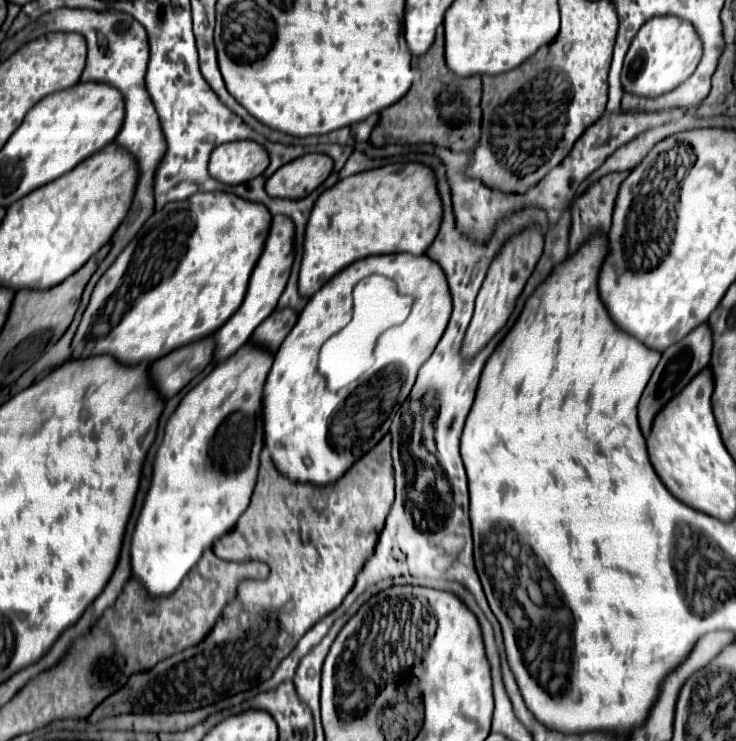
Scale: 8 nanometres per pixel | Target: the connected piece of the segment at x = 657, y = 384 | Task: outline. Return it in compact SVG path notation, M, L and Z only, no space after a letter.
M707 323L703 327L697 327L695 331L691 331L691 335L687 335L687 339L681 339L681 343L671 345L667 351L663 351L663 357L653 373L653 377L649 379L641 401L639 401L639 427L641 433L645 437L649 437L651 433L651 425L653 419L657 417L657 413L699 373L709 365L709 357L711 357L711 329L707 327Z

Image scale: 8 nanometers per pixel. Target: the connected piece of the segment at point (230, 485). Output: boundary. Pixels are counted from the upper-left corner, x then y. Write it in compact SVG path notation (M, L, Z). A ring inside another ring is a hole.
M245 343L239 353L231 355L227 363L219 363L219 367L215 367L197 387L193 387L169 417L163 443L153 461L151 487L131 539L131 577L141 583L149 597L171 595L191 567L201 559L203 551L213 547L221 535L231 531L239 515L247 509L263 447L259 387L263 387L263 379L269 369L271 355L267 355L267 351L251 351L251 343Z

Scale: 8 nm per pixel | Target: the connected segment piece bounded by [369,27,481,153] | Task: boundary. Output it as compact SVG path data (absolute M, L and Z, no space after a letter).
M439 27L431 51L427 51L423 59L417 59L415 75L411 91L395 103L395 107L381 111L381 121L373 129L369 143L375 147L399 145L399 141L411 141L415 145L433 143L451 151L471 153L481 139L481 77L459 79L447 71L443 57L443 27Z

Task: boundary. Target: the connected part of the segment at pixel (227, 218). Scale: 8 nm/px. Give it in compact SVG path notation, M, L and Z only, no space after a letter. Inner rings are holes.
M195 193L191 195L189 199L183 199L183 201L173 201L173 203L167 203L163 209L155 211L147 221L145 225L141 227L141 231L127 243L127 247L121 251L121 255L113 261L113 265L101 275L101 279L97 281L93 293L91 293L91 299L89 299L89 305L81 317L81 323L77 327L77 333L73 337L73 343L71 343L71 359L89 359L89 357L97 357L97 355L111 355L115 357L117 361L125 363L125 365L141 365L141 363L153 363L165 355L169 355L171 351L187 345L187 343L195 343L199 339L205 339L209 335L213 335L217 329L221 329L227 319L241 307L243 303L243 297L245 297L245 291L247 291L247 283L249 283L249 275L263 251L263 245L265 245L265 237L267 237L267 231L269 231L269 221L271 221L271 215L269 211L261 205L261 203L253 203L253 201L245 201L245 199L239 199L237 195L231 195L231 193Z

